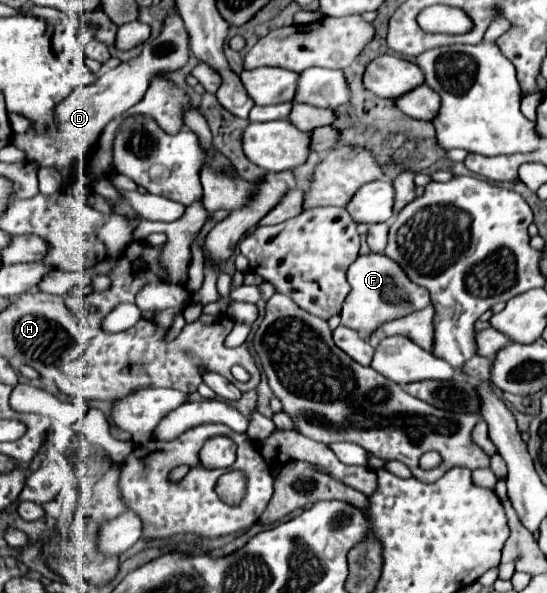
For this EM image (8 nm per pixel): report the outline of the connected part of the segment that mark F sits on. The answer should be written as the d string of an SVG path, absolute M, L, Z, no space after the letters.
M364 254L358 256L350 268L348 268L348 282L352 286L352 292L344 300L342 308L342 324L366 334L366 338L372 336L372 332L380 330L382 324L408 316L416 310L422 310L430 304L430 294L424 286L414 284L406 272L386 254Z

